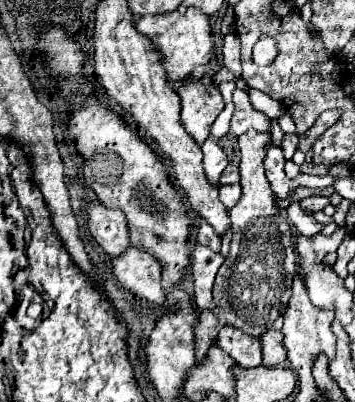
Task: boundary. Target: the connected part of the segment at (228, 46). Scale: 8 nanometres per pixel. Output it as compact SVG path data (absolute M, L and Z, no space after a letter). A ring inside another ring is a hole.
M227 34L225 36L225 48L223 48L223 62L229 70L233 72L241 72L241 64L239 64L239 40L235 34Z

